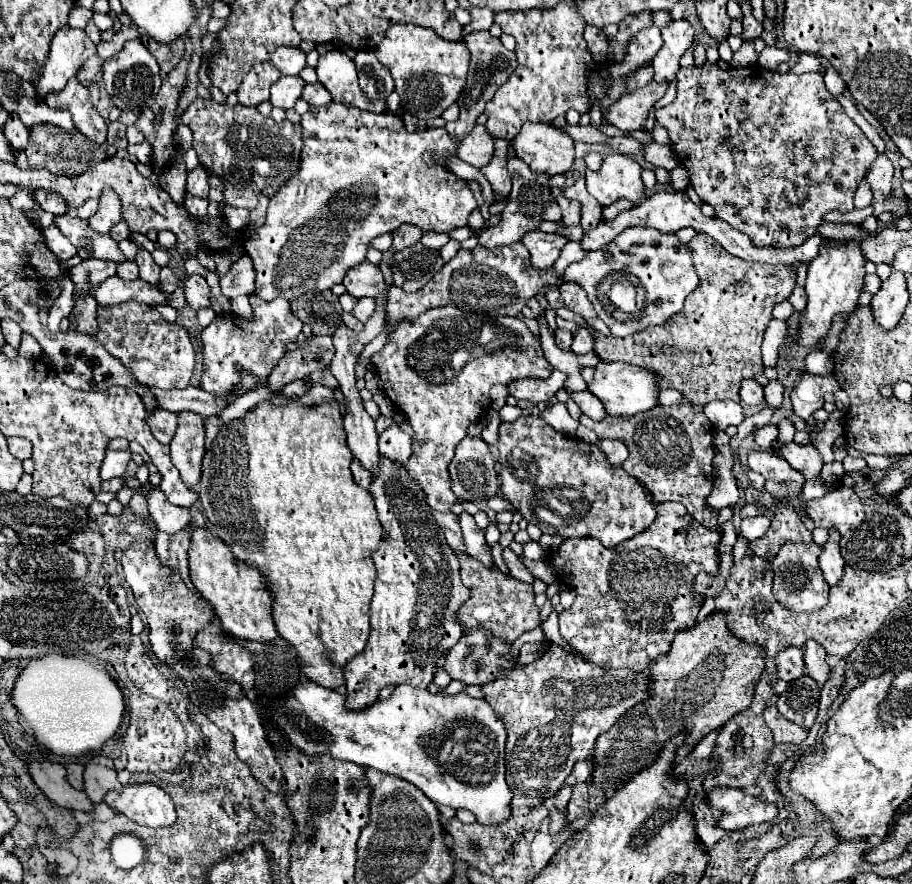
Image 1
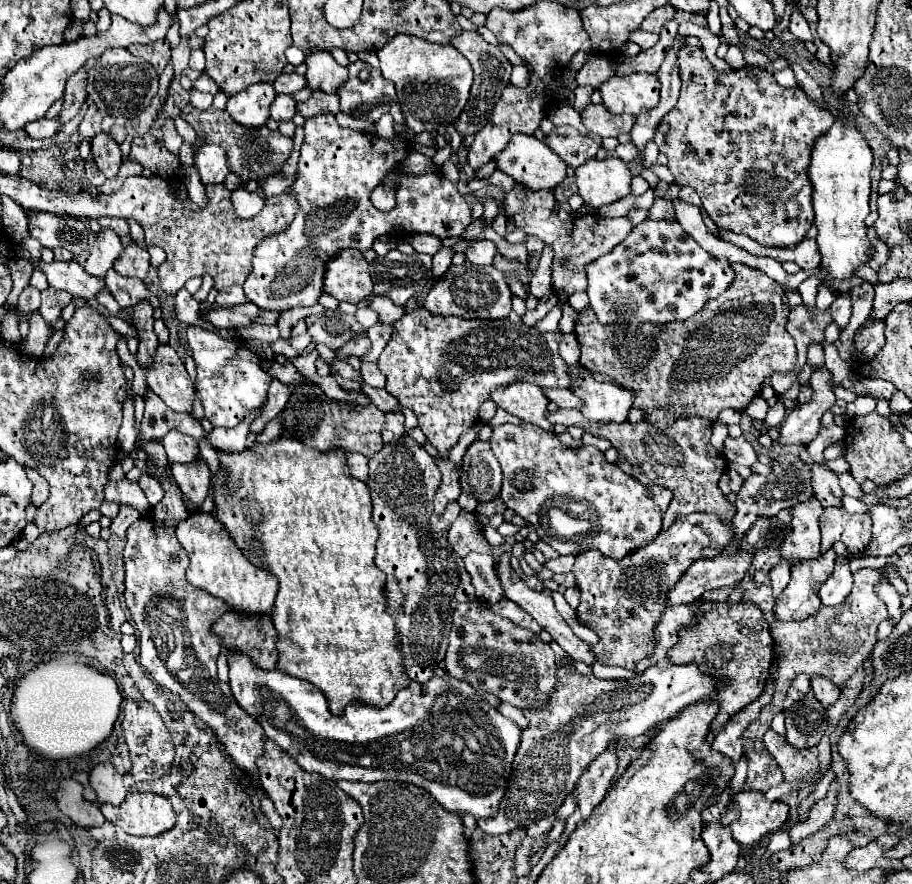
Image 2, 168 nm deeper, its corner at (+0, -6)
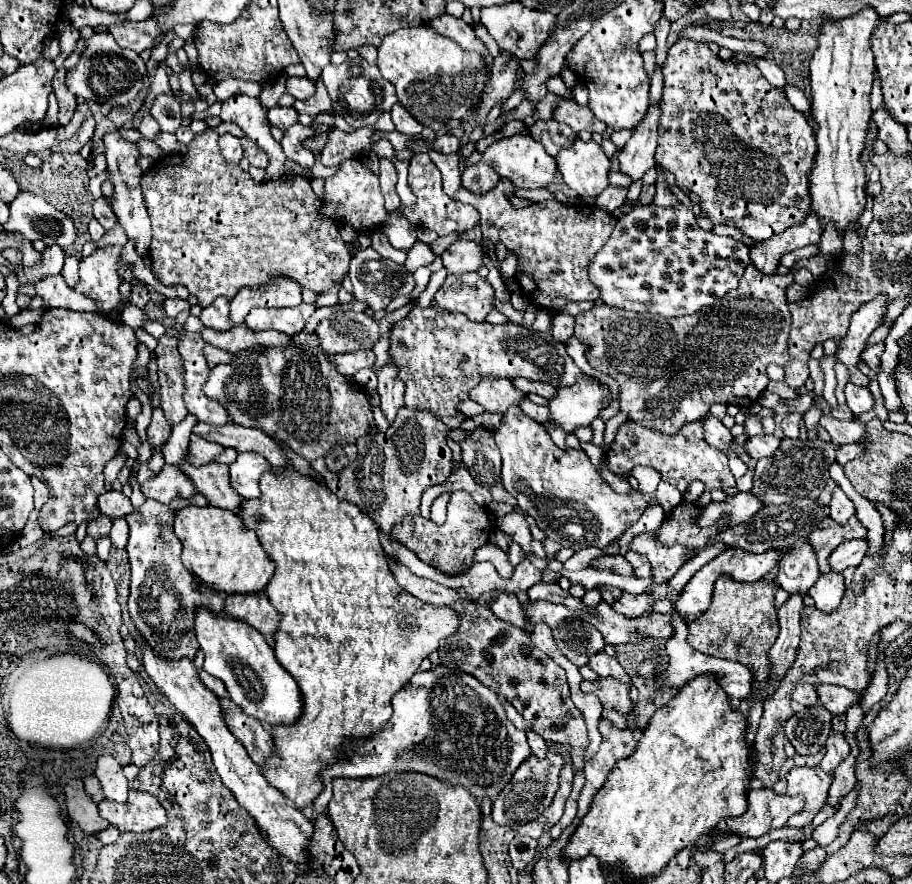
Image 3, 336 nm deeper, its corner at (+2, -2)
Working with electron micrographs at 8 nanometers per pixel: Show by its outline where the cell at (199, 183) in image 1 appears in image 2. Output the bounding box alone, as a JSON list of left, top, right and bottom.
[195,144,229,184]

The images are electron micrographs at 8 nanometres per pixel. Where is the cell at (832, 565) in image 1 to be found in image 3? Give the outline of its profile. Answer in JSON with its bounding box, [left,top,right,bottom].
[809,572,845,612]

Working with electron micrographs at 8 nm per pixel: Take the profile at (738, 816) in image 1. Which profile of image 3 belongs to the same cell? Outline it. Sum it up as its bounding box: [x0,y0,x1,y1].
[727,788,805,838]

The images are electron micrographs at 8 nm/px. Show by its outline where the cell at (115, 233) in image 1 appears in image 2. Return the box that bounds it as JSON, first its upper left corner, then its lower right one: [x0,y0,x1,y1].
[97,217,129,236]

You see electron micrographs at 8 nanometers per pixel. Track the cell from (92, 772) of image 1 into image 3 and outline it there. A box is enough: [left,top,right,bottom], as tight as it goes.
[95,756,127,802]

